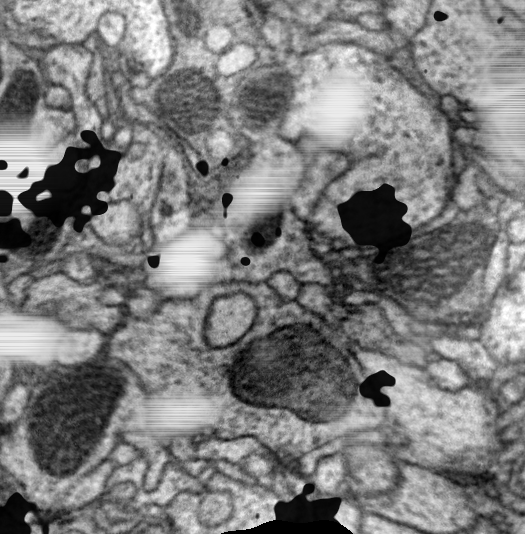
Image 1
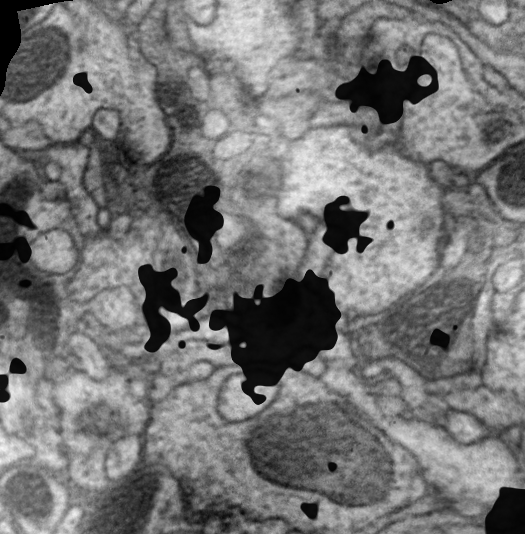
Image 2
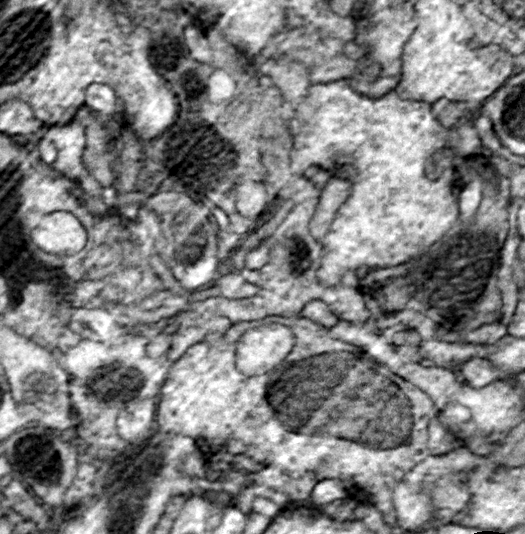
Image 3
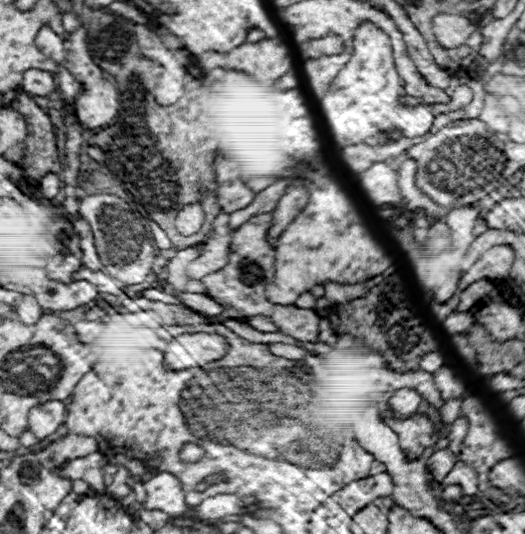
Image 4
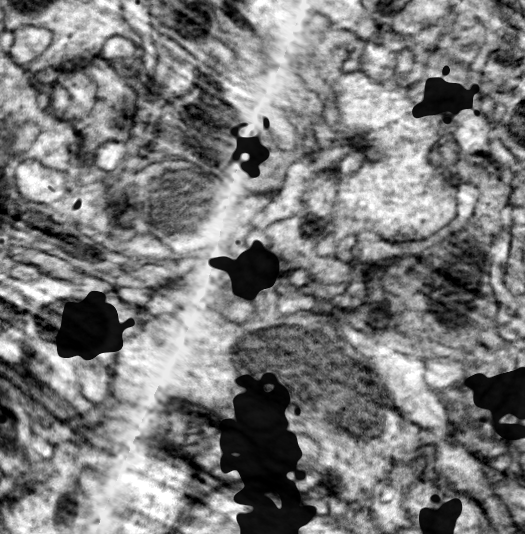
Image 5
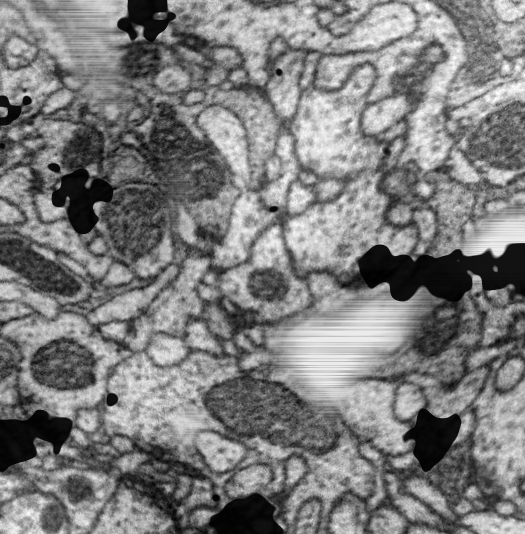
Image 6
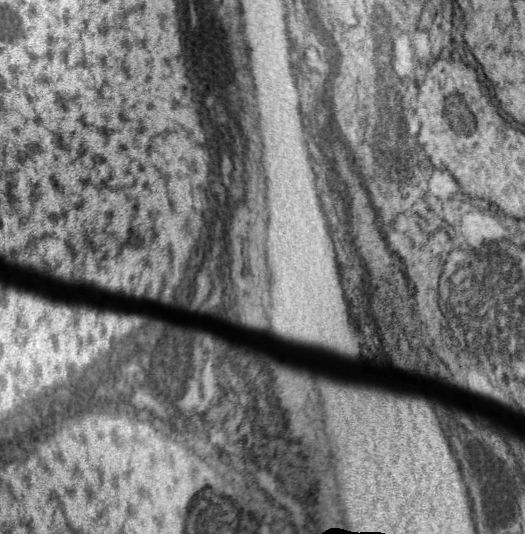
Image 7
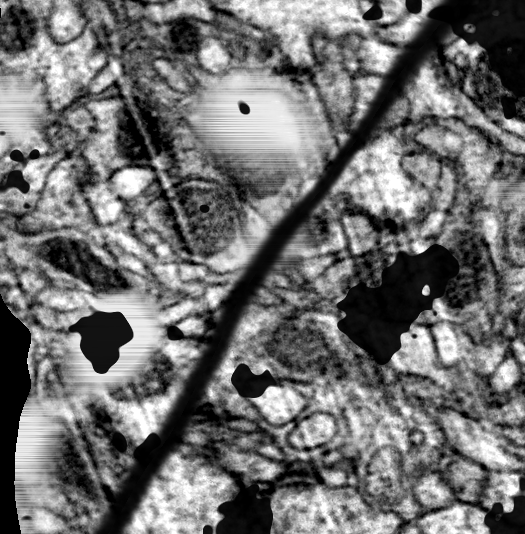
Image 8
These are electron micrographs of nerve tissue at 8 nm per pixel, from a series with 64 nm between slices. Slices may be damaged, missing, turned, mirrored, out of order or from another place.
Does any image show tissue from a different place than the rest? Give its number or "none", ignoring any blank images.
7

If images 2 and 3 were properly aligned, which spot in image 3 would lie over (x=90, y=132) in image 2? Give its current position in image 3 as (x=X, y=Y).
(x=84, y=109)

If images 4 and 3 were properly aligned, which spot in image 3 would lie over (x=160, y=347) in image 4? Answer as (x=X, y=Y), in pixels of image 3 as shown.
(x=233, y=349)

